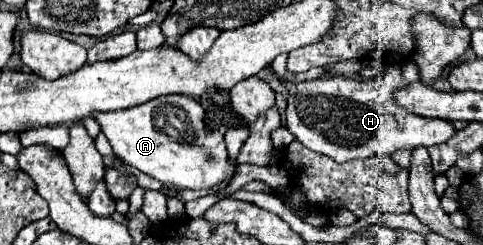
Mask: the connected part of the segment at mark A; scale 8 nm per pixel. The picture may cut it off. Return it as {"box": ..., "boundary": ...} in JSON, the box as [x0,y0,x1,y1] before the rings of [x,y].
{"box":[94,94,236,190],"boundary":[[[172,94],[126,110],[96,112],[94,120],[100,124],[102,134],[108,138],[120,160],[164,182],[166,186],[202,190],[232,178],[236,172],[236,168],[228,162],[224,138],[218,132],[206,130],[204,110],[194,98]]]}

